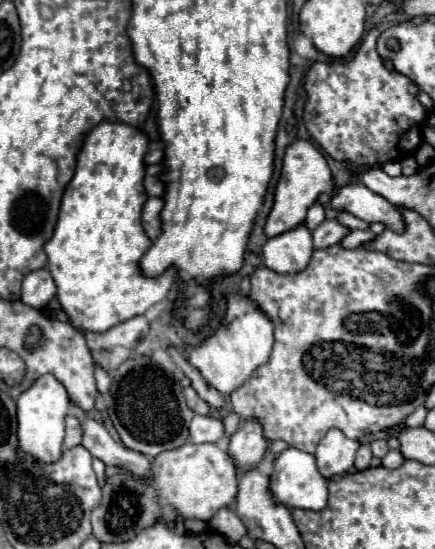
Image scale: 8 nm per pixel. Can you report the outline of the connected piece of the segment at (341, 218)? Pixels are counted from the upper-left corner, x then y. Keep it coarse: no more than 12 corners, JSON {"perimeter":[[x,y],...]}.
{"perimeter":[[338,213],[336,221],[350,231],[368,229],[368,223],[350,215]]}

